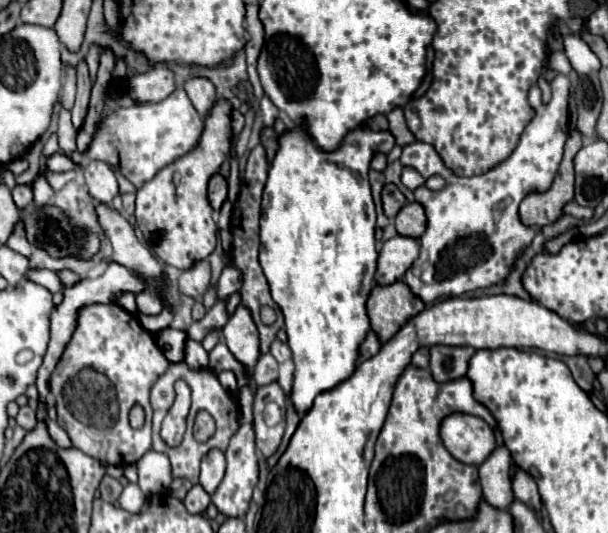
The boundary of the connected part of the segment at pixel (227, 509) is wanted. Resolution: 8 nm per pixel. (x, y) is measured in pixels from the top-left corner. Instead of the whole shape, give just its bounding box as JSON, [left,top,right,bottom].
[212,385,258,517]

